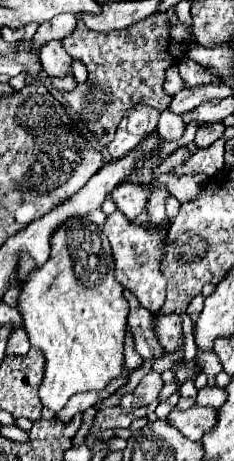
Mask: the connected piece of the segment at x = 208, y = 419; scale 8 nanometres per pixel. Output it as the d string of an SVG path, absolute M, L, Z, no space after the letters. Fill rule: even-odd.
M191 407L187 411L179 411L173 409L167 417L167 421L171 425L175 425L175 429L179 429L187 439L191 441L201 441L201 437L215 427L217 421L217 409L213 407Z

